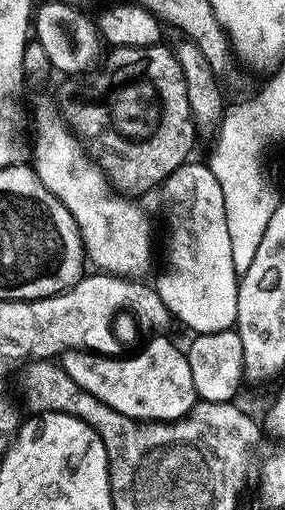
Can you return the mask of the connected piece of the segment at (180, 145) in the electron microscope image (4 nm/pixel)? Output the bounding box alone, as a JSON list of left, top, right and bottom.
[99,58,198,198]

